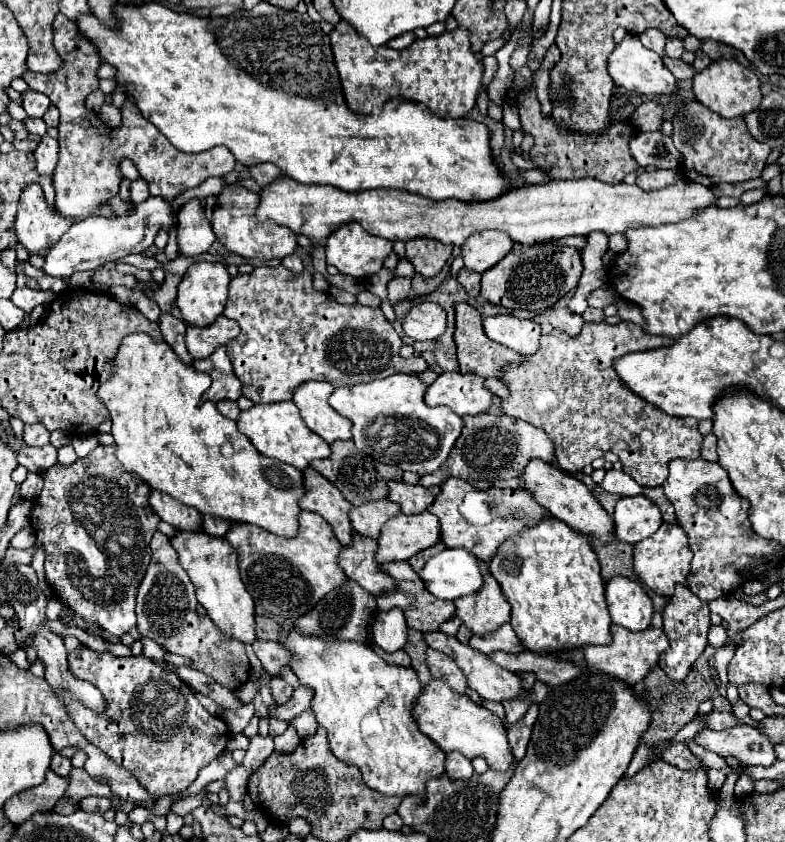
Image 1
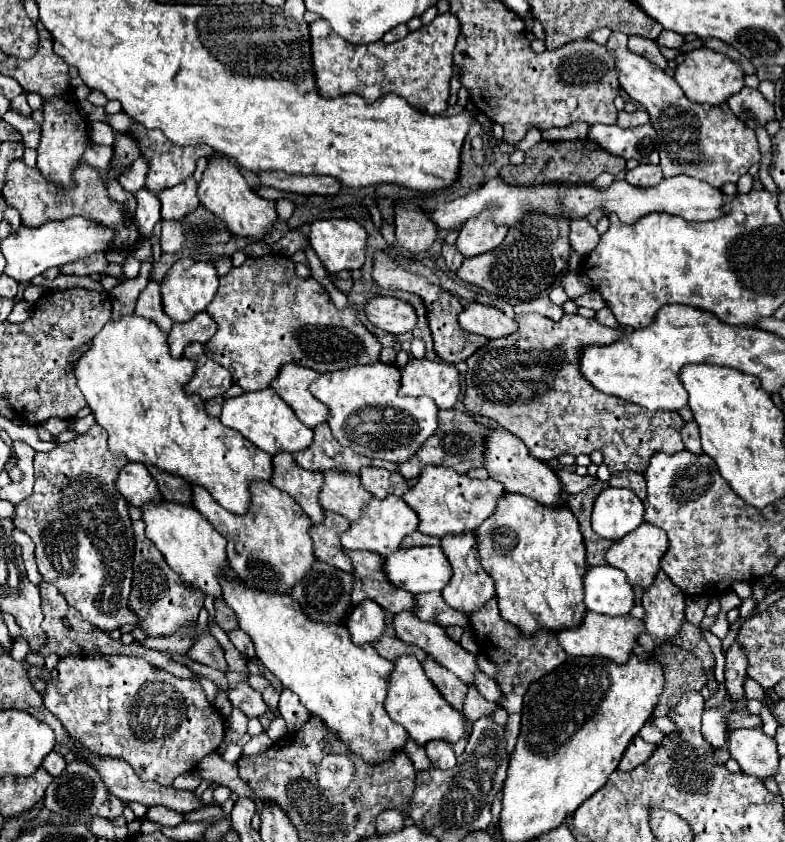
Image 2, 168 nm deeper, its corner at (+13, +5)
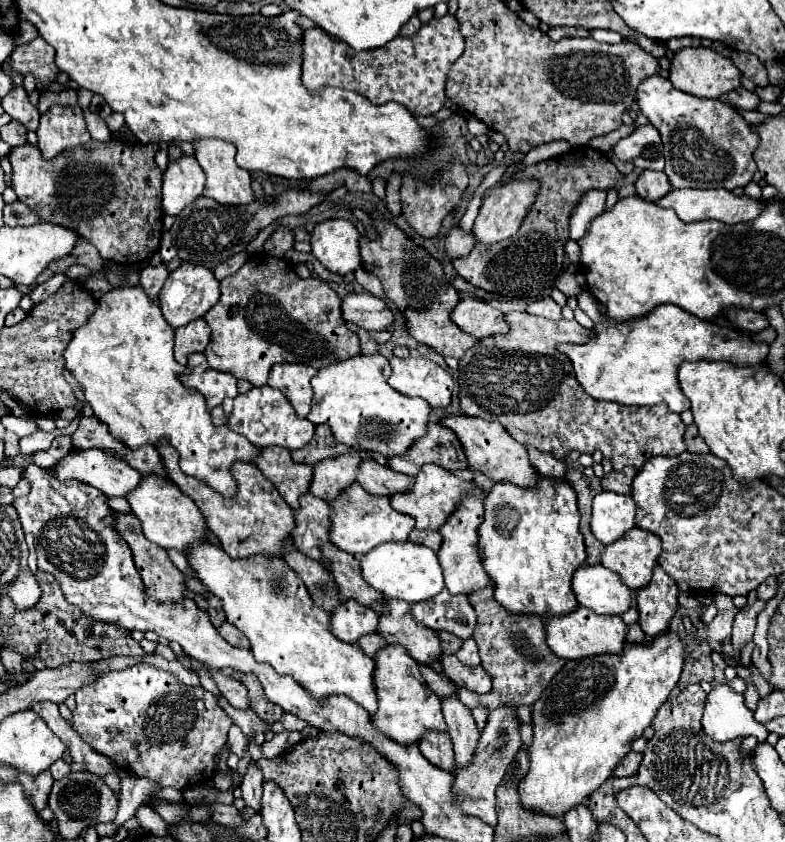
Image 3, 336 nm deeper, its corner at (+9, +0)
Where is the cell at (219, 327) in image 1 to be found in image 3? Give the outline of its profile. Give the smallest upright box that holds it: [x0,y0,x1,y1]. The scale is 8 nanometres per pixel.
[174,318,210,364]

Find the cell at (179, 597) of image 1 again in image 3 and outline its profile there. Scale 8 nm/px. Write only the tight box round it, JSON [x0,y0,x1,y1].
[114,512,186,602]

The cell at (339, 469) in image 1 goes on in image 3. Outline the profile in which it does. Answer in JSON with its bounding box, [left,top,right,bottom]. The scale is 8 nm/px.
[292,424,350,464]

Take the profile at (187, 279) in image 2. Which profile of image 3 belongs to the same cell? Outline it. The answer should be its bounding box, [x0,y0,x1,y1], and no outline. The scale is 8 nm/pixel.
[160,262,220,328]

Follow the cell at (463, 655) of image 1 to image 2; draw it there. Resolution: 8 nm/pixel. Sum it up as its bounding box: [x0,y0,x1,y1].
[394,611,478,685]

